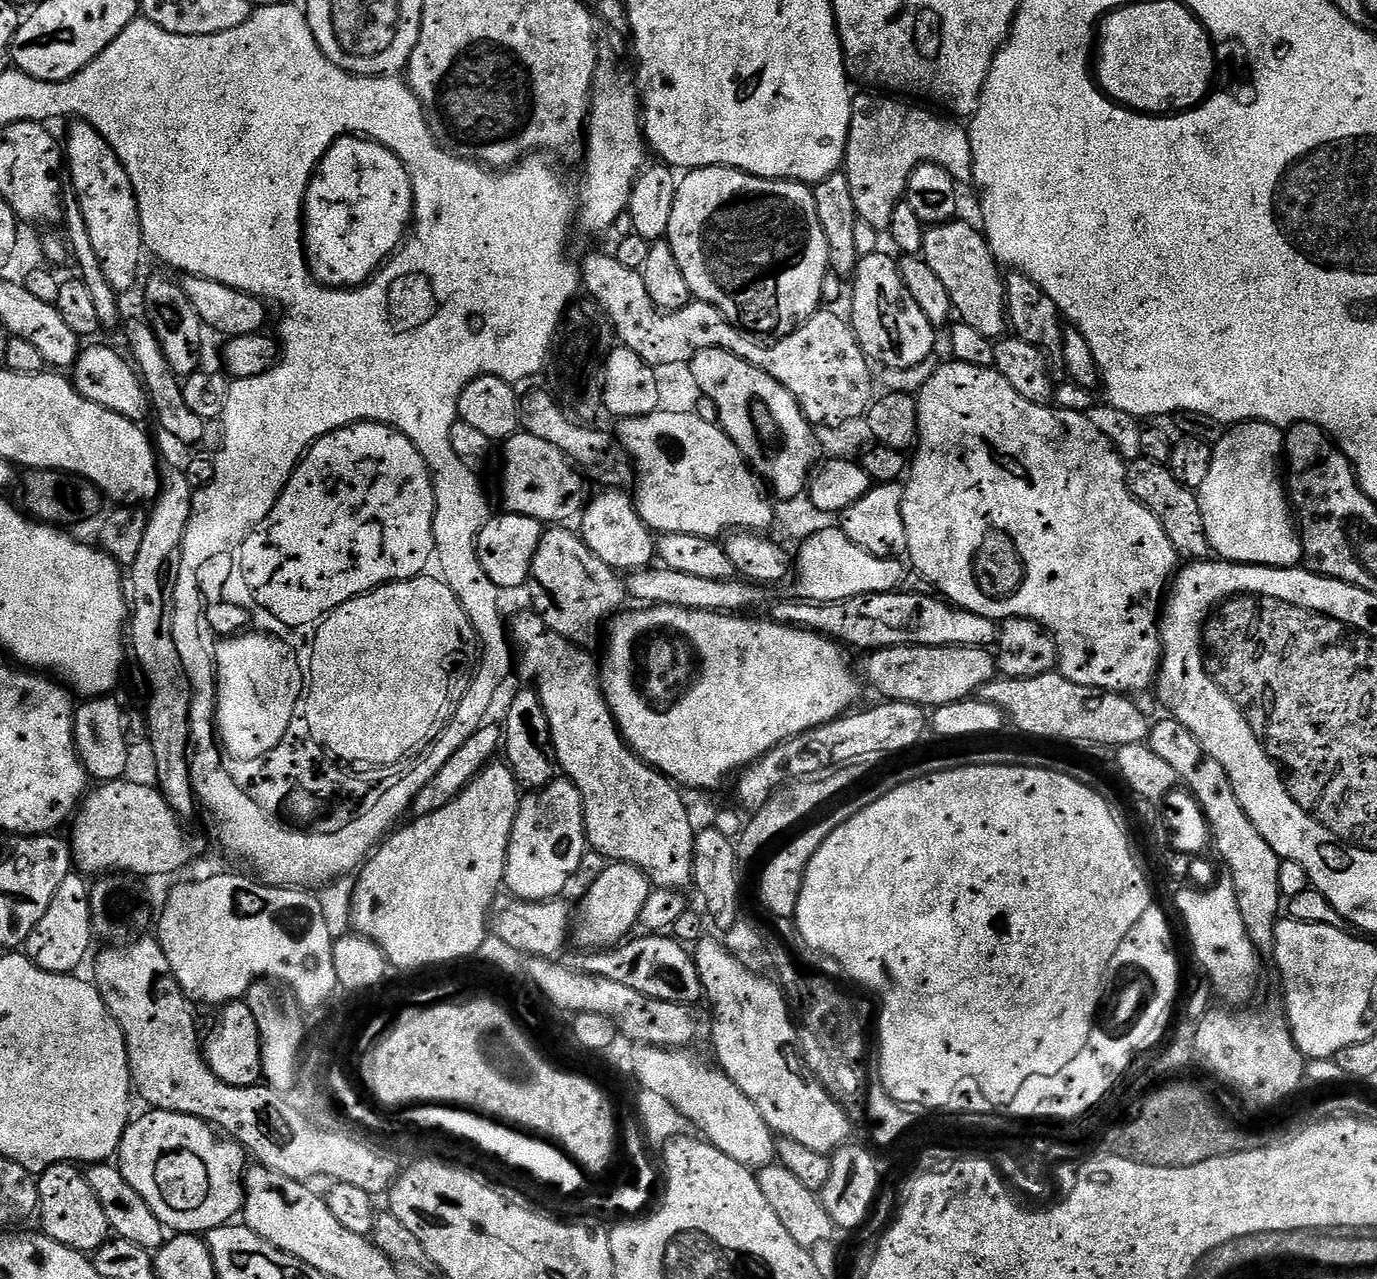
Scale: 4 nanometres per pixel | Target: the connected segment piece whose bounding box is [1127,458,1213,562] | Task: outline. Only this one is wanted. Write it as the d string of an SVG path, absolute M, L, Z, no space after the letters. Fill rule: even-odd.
M1139 458L1127 465L1128 489L1140 503L1146 505L1166 530L1174 550L1189 561L1207 560L1213 555L1206 538L1206 522L1202 522L1199 495L1188 488L1173 474L1168 464L1159 464L1147 458Z

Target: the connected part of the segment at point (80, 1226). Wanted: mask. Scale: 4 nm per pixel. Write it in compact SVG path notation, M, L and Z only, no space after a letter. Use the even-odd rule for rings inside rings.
M71 1162L51 1164L39 1173L36 1189L40 1195L38 1221L43 1235L70 1250L85 1254L95 1253L109 1239L110 1229L106 1214L102 1214L102 1202L98 1202L94 1190L90 1190L87 1175L77 1165Z

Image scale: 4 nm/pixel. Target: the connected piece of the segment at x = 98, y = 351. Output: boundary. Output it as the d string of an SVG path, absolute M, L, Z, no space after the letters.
M92 344L89 348L87 345L72 365L70 379L78 394L82 394L82 398L127 420L144 422L144 419L150 416L149 394L139 371L125 360L104 344Z

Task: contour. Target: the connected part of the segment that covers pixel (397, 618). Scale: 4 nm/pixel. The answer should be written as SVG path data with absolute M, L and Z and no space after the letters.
M414 578L414 582L401 582L400 588L384 586L384 592L379 592L376 588L376 596L365 592L339 605L331 620L326 620L326 627L320 631L319 643L316 644L315 663L312 663L312 696L308 704L308 719L311 720L312 733L315 733L315 736L332 748L337 755L358 766L363 773L374 772L381 782L387 781L395 768L403 769L417 758L423 757L434 741L446 730L450 718L458 710L468 689L470 654L473 650L470 644L469 623L466 613L458 606L458 601L451 590L433 580L421 578Z

